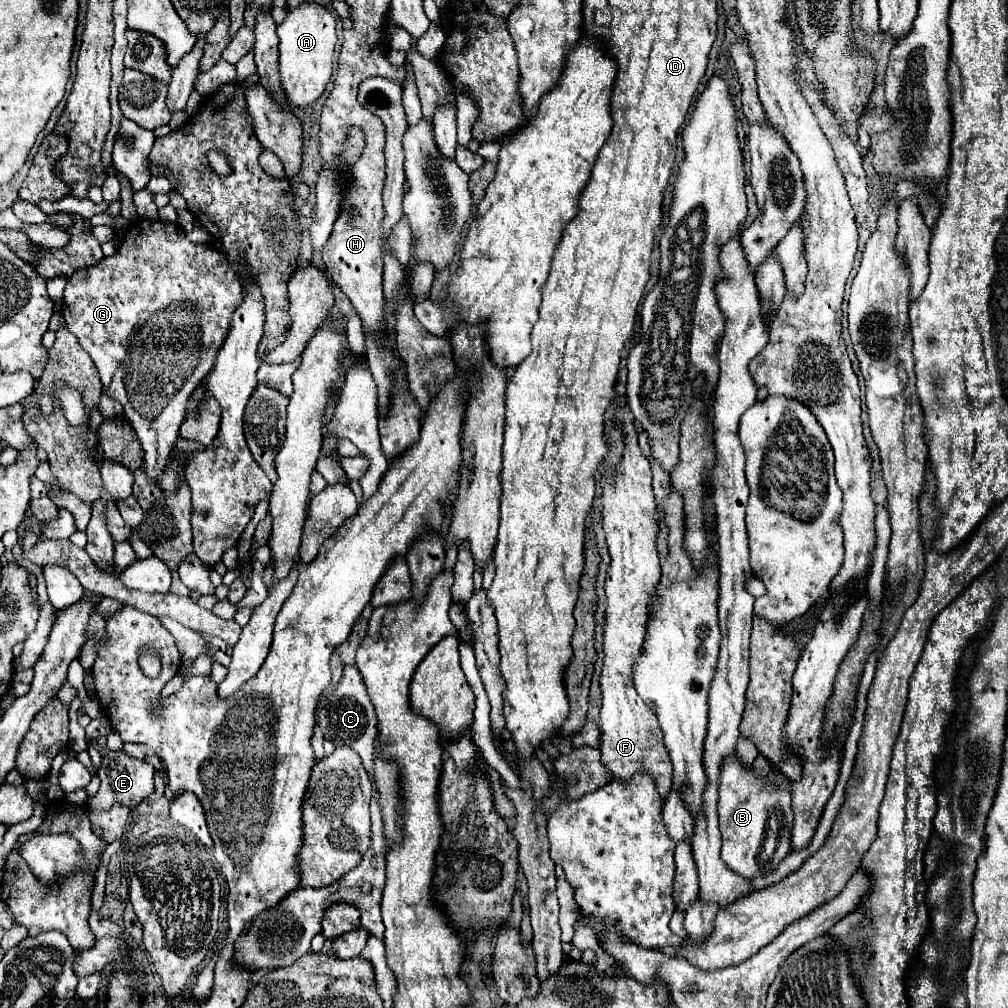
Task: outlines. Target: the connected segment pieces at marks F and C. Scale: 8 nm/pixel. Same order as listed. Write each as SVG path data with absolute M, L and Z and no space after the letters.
M628 408L616 410L616 420L622 424L626 434L624 460L616 468L616 480L602 478L602 526L610 552L610 568L606 572L606 614L604 614L604 664L600 676L602 708L600 708L600 730L602 730L602 764L618 780L630 780L638 772L648 772L658 788L662 800L672 790L672 760L662 742L662 728L650 708L634 688L634 660L640 656L644 642L644 626L650 616L652 594L660 580L660 558L658 558L658 522L654 516L654 492L652 472L648 460L642 456L634 416Z
M344 666L344 678L336 686L336 690L330 692L324 698L324 702L318 706L318 726L324 732L324 738L330 740L334 746L350 746L352 750L356 750L368 774L372 772L372 758L374 758L372 744L378 732L376 714L374 714L374 706L370 704L370 698L368 698L368 692L366 692L366 686L362 682L358 668Z

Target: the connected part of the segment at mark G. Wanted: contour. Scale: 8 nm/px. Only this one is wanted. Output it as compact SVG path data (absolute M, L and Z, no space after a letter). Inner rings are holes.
M138 218L126 228L112 256L68 278L64 290L66 328L78 338L82 350L98 368L104 394L124 406L124 414L146 452L144 464L150 478L162 478L162 468L186 418L186 404L212 372L216 354L228 336L232 314L242 300L244 288L226 256L208 244L192 244L178 224L164 220Z

